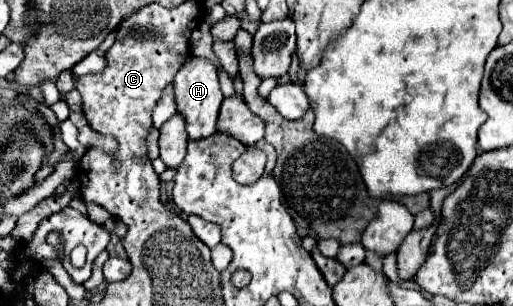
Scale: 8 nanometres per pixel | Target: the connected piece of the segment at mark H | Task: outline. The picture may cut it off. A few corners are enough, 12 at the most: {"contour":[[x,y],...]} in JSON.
{"contour":[[191,57],[173,79],[189,139],[217,133],[223,93],[209,59]]}

